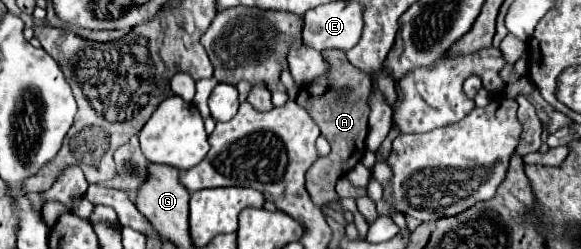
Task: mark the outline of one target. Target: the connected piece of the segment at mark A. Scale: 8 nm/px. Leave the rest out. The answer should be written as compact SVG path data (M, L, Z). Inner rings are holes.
M326 50L322 52L322 56L326 58L326 62L332 66L330 74L326 78L320 78L304 88L300 88L296 104L302 106L304 110L308 110L308 114L312 116L312 120L316 120L320 134L330 142L332 150L328 156L324 156L322 160L316 160L310 170L306 172L306 190L312 198L312 202L316 206L324 206L328 202L338 200L338 194L334 190L338 178L342 178L346 172L350 172L364 156L366 152L366 134L368 134L368 114L370 108L366 104L370 88L372 88L372 78L360 70L356 70L348 58L346 52L342 50ZM346 88L350 92L350 100L340 102L338 90Z

